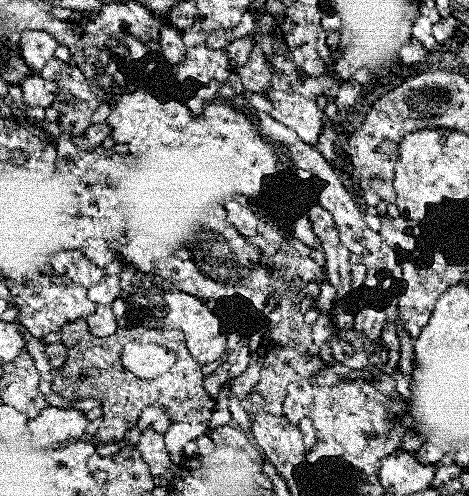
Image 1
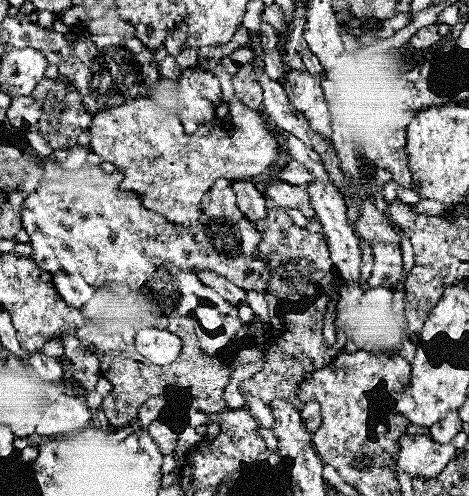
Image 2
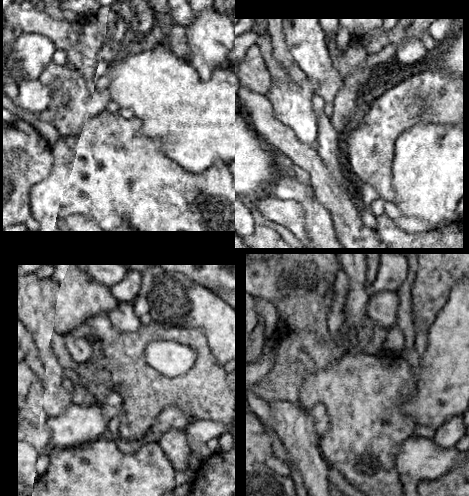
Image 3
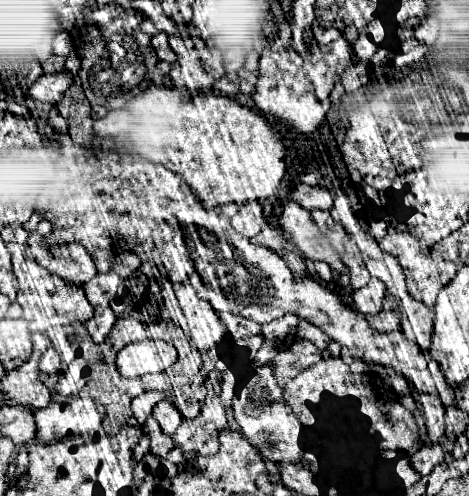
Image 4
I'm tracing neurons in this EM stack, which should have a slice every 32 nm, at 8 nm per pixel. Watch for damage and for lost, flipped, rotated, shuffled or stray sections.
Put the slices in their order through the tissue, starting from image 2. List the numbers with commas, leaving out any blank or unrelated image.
2, 3, 1, 4

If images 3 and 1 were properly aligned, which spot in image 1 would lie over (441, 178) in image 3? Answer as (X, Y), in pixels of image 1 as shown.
(444, 179)

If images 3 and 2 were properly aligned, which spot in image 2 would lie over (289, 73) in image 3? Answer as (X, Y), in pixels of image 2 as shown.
(302, 58)

